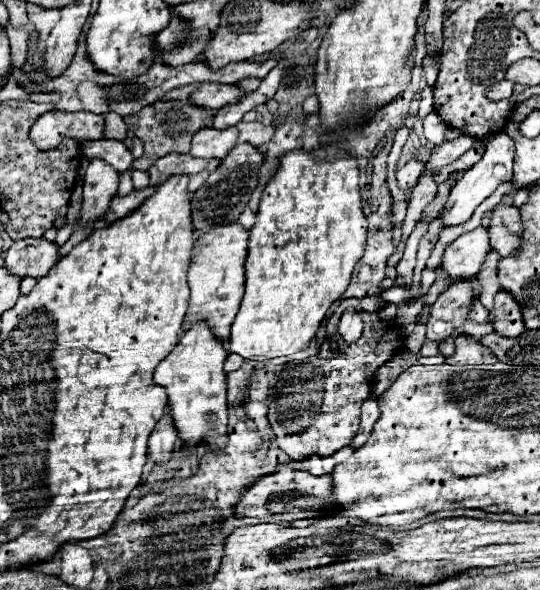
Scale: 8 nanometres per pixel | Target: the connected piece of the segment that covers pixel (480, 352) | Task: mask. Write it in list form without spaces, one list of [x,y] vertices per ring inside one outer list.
[[[458,334],[454,338],[454,354],[448,356],[448,360],[454,364],[462,364],[462,366],[478,366],[478,364],[496,364],[498,362],[498,358],[470,334]]]

